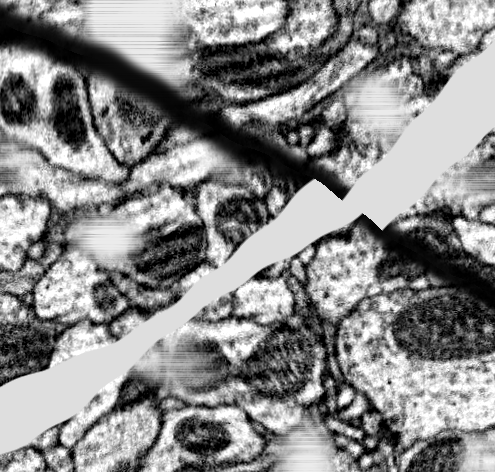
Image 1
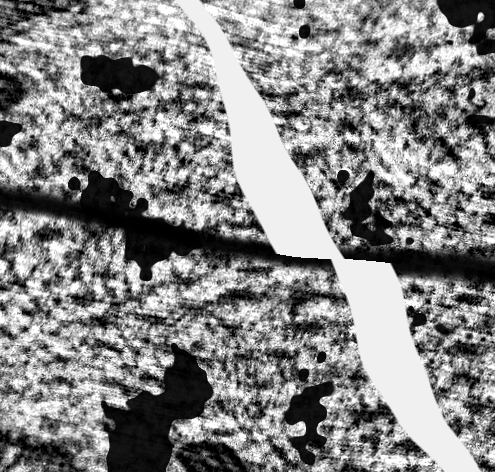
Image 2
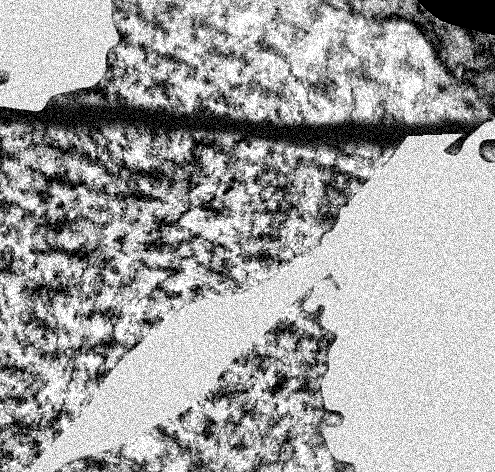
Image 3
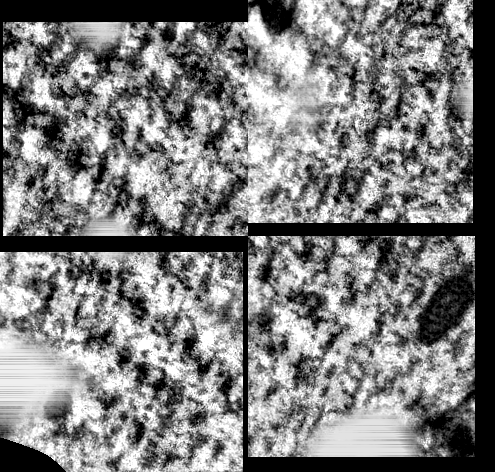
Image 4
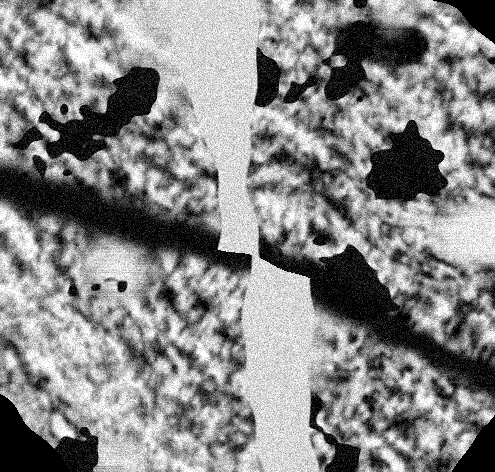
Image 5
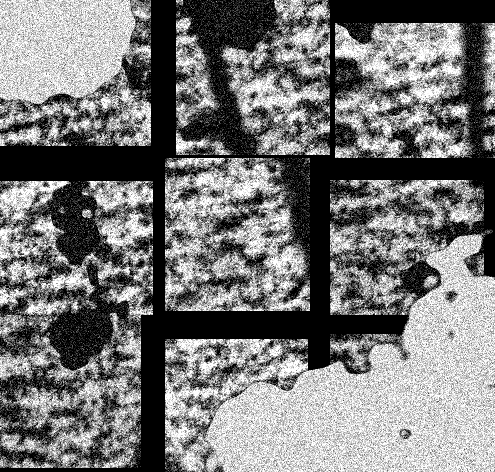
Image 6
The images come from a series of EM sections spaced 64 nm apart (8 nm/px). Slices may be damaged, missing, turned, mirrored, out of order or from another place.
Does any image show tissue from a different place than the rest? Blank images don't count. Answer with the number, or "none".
1

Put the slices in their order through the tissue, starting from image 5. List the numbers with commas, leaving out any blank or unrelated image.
5, 3, 2, 4, 6

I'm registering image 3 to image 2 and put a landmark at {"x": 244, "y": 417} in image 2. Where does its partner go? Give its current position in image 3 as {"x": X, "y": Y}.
{"x": 198, "y": 449}

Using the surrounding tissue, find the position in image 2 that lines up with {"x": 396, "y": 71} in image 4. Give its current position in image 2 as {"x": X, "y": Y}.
{"x": 331, "y": 114}

